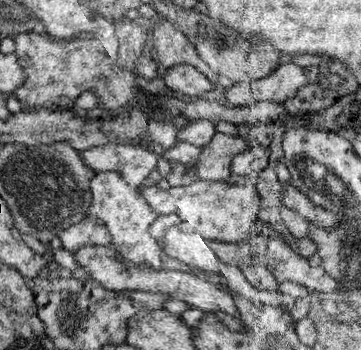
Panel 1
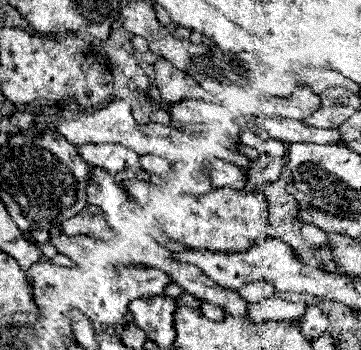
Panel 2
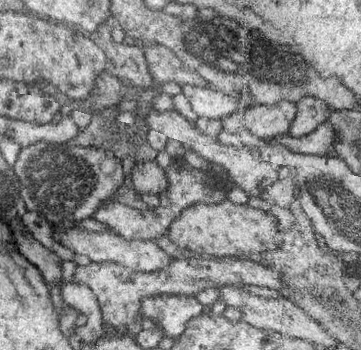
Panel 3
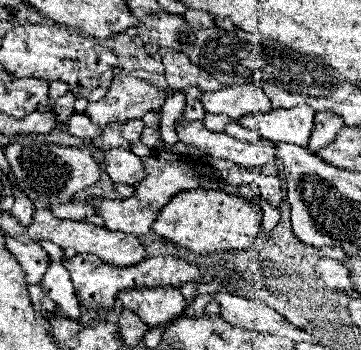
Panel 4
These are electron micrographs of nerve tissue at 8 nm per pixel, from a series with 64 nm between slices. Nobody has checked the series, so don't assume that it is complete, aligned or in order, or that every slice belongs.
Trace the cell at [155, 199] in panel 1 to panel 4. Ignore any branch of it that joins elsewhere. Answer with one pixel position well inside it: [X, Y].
[124, 168]

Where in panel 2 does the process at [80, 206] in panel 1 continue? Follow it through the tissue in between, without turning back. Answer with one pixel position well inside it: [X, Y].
[41, 181]

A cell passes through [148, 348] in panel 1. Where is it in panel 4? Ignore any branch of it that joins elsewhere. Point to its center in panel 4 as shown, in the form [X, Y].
[157, 307]

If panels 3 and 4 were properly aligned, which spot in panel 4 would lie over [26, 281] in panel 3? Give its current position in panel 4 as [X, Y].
[5, 270]

